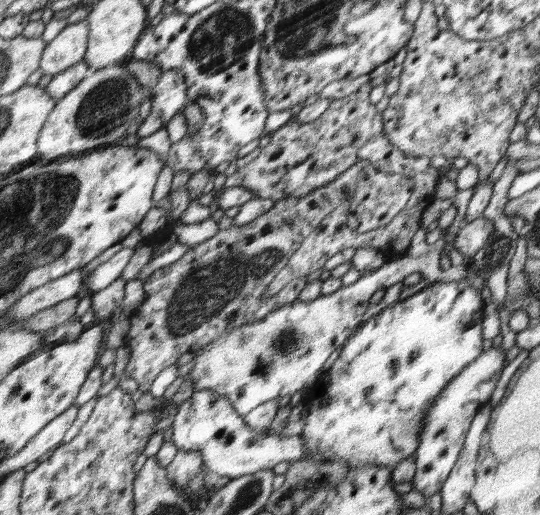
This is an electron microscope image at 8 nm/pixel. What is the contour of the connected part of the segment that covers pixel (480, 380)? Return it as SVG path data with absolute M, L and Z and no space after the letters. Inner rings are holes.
M501 346L492 347L479 354L473 363L464 367L463 371L443 388L442 393L432 403L432 409L424 415L424 429L418 435L420 446L413 455L416 470L412 482L414 489L420 491L426 499L441 491L443 482L454 469L455 462L461 457L465 435L470 431L469 425L473 425L471 423L474 421L473 417L477 416L477 411L489 401L503 367L505 367L505 353Z

